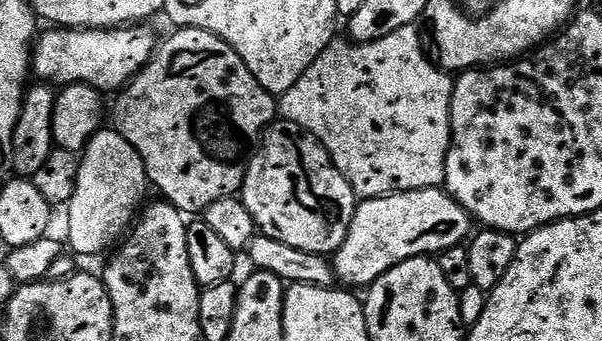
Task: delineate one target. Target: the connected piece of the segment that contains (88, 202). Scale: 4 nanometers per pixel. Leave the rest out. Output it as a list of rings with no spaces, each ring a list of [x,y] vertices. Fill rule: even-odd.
[[[100,130],[94,133],[84,151],[80,153],[79,159],[81,165],[75,194],[68,202],[67,211],[69,211],[69,244],[74,248],[72,251],[83,258],[97,256],[100,252],[108,253],[130,231],[139,209],[146,203],[145,188],[148,189],[150,183],[149,175],[145,173],[143,166],[143,158],[139,158],[135,146],[131,146],[131,142],[127,142],[127,138],[123,138],[115,130],[109,132]]]

